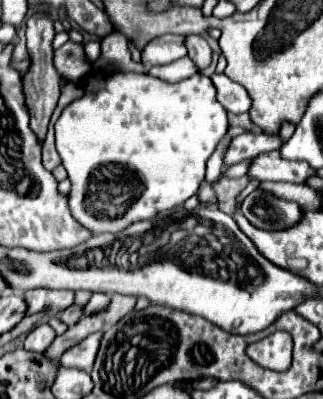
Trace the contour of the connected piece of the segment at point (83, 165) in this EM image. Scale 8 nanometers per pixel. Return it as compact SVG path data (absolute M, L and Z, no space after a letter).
M89 72L79 82L83 88L83 96L73 100L55 122L55 140L57 140L57 152L63 160L65 170L69 172L71 180L71 192L69 192L69 208L71 214L91 232L103 234L103 232L119 232L121 228L127 228L127 224L139 222L139 220L151 220L161 212L179 208L187 198L197 194L203 178L205 178L205 162L215 152L219 140L225 136L229 124L227 124L227 110L217 100L217 88L213 86L211 78L205 74L195 74L191 78L185 78L181 82L165 82L161 78L155 78L151 74L135 74L135 72L115 72L115 74L101 74L101 72Z

